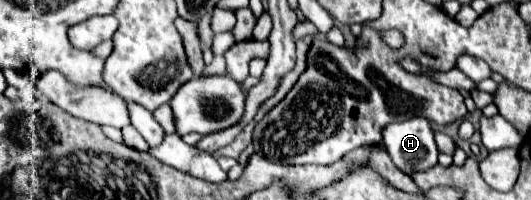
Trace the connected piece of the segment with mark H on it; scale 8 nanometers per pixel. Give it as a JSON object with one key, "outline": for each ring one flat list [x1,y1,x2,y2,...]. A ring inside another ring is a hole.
{"outline":[[421,116,387,126,383,130,383,144,387,146,393,164,405,174,427,170,437,164,437,144,431,124]]}

